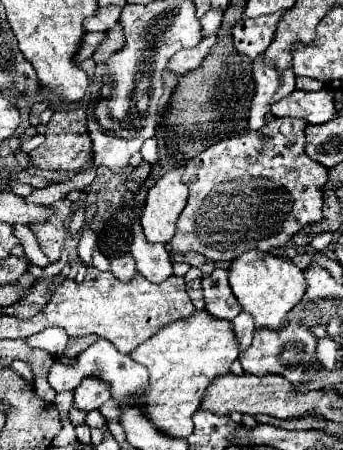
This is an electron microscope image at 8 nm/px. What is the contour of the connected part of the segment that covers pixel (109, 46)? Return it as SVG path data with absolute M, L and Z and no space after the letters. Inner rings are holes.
M116 23L112 29L108 29L108 31L106 31L106 37L104 37L104 41L100 43L100 47L96 47L96 51L94 51L92 59L94 59L96 63L108 61L108 57L110 57L112 53L116 53L122 45L124 45L122 27L120 27L120 23Z

